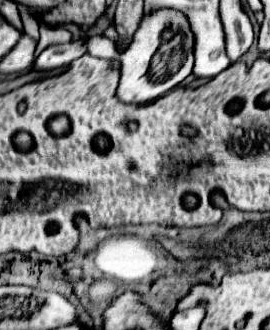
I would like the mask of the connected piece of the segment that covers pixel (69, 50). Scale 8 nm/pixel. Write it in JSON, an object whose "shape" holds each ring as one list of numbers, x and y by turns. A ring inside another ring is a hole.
{"shape":[[72,40,66,45,51,45,37,57,33,71,51,71,51,69,67,67,71,65,73,59,81,57,86,52,87,48,83,40]]}

